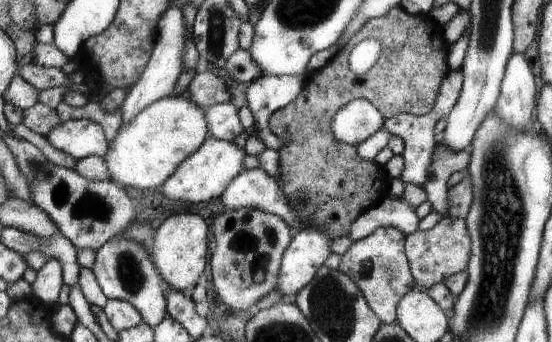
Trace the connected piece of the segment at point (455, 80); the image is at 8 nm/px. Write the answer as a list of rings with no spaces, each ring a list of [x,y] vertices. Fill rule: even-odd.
[[[457,69],[457,71],[449,71],[441,83],[441,89],[439,89],[439,95],[433,103],[433,109],[421,117],[417,115],[407,115],[407,113],[401,113],[401,115],[395,115],[391,119],[385,119],[383,121],[383,127],[393,135],[393,137],[401,137],[401,141],[405,141],[405,149],[401,153],[401,157],[405,159],[405,167],[399,175],[399,181],[403,181],[405,185],[417,185],[417,187],[423,187],[425,181],[429,179],[429,165],[433,161],[433,153],[437,149],[437,137],[433,133],[435,129],[435,123],[443,117],[449,115],[449,111],[455,107],[457,99],[459,99],[459,93],[461,93],[461,87],[463,87],[463,69]]]

